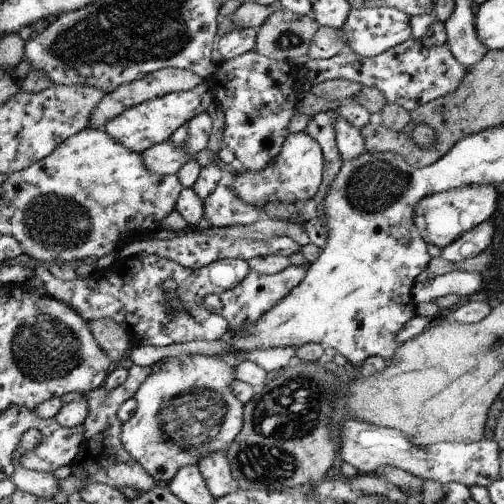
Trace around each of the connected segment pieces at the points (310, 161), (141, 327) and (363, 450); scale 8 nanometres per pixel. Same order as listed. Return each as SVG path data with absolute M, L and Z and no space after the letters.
M294 132L289 134L281 154L268 168L262 168L260 172L245 171L234 175L232 192L238 194L242 202L246 200L246 204L258 210L263 210L272 200L299 206L318 192L318 188L324 184L324 173L324 154L321 152L321 145L308 132Z
M140 254L128 260L119 259L105 271L86 268L73 280L54 277L47 264L36 266L33 273L42 280L47 295L72 306L85 320L114 320L130 334L134 346L164 348L192 341L222 339L229 331L229 322L210 312L205 299L237 287L251 271L247 262L241 259L218 260L203 268L192 269L156 254Z
M353 418L342 422L342 459L359 473L377 474L384 466L400 468L423 481L434 480L440 484L456 482L462 485L490 488L500 479L499 447L494 440L476 443L442 442L416 446L404 432L389 427L375 426Z

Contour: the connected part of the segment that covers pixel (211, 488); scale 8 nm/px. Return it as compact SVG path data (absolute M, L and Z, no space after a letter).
M217 452L216 455L206 456L205 459L200 460L197 468L204 478L208 491L215 500L230 494L230 483L233 477L225 452Z

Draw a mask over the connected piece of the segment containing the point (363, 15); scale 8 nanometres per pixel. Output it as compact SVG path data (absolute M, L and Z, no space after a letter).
M393 7L351 9L349 19L346 20L341 30L348 40L349 51L358 54L358 57L372 57L409 40L412 35L410 20L410 14Z

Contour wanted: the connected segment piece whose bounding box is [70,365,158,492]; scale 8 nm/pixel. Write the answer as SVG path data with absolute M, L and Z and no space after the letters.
M133 365L127 370L127 379L118 388L110 390L103 386L84 393L83 400L88 400L90 406L89 415L86 416L85 423L81 425L84 426L85 437L81 444L81 452L70 466L79 465L86 469L85 484L98 482L116 489L127 486L139 492L150 491L150 488L154 488L158 484L137 461L134 461L134 458L126 452L121 444L121 431L124 424L118 420L117 416L120 404L137 395L142 384L148 379L150 372L153 372L153 368Z

